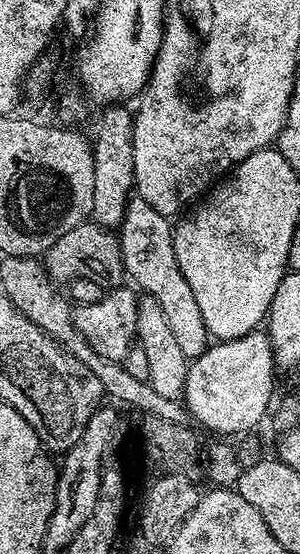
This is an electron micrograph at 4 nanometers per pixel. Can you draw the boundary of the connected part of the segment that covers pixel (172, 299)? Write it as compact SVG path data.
M138 197L129 199L123 222L117 228L123 270L140 292L155 299L157 305L161 305L181 353L185 353L185 357L190 361L201 357L201 353L207 351L209 332L205 317L201 317L197 297L193 297L193 289L189 289L189 281L185 281L185 273L181 273L181 265L177 265L177 253L173 253L174 236L173 223L168 216L157 213L157 209L149 205L149 201Z

